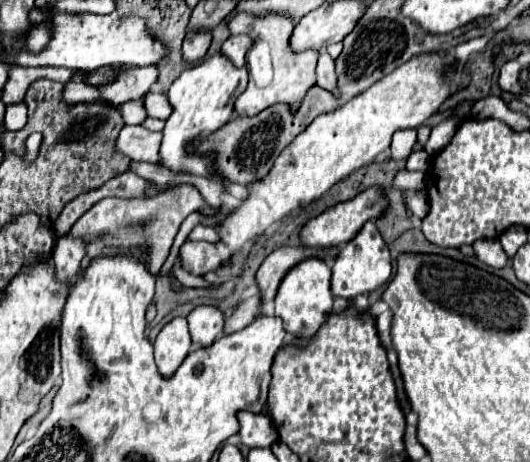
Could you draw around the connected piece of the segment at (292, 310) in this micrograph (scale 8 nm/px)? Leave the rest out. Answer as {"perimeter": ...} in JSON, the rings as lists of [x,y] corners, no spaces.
{"perimeter":[[[309,258],[297,264],[281,282],[277,298],[275,298],[275,316],[279,316],[285,324],[285,330],[295,338],[311,338],[325,324],[327,316],[333,310],[333,294],[329,288],[331,268],[327,262],[319,258]]]}

